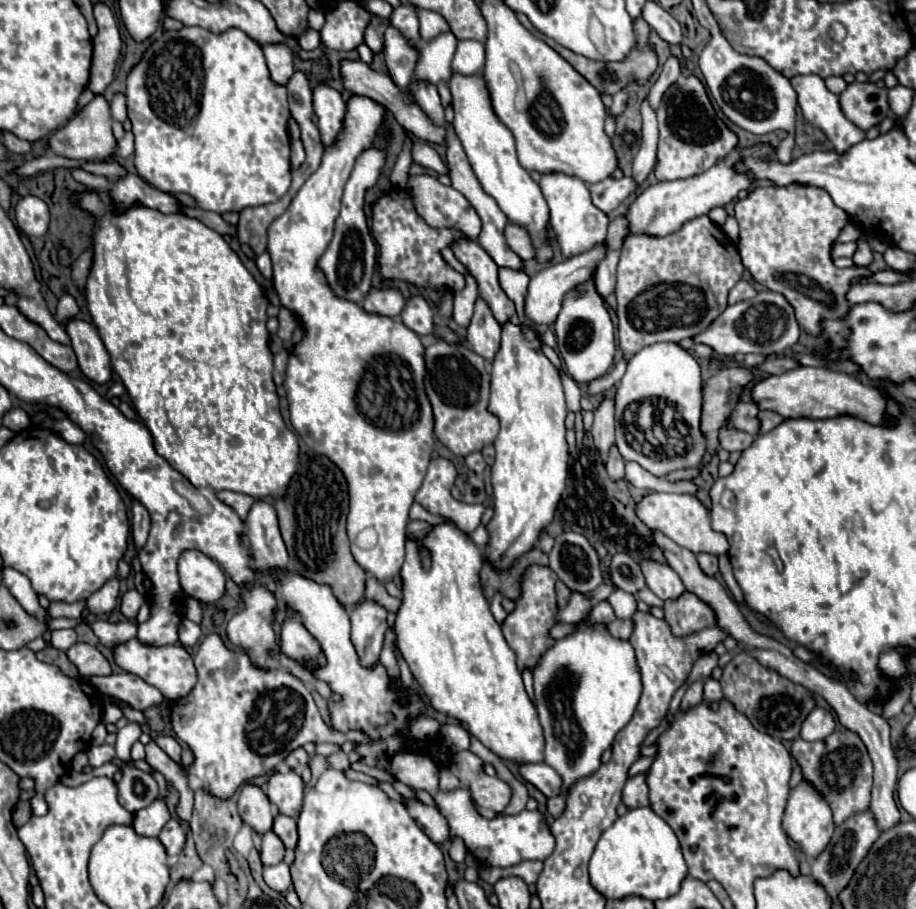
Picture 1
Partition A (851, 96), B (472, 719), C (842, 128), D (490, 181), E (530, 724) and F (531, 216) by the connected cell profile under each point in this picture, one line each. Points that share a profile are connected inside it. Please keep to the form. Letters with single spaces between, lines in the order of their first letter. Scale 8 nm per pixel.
A
B E
C
D F

